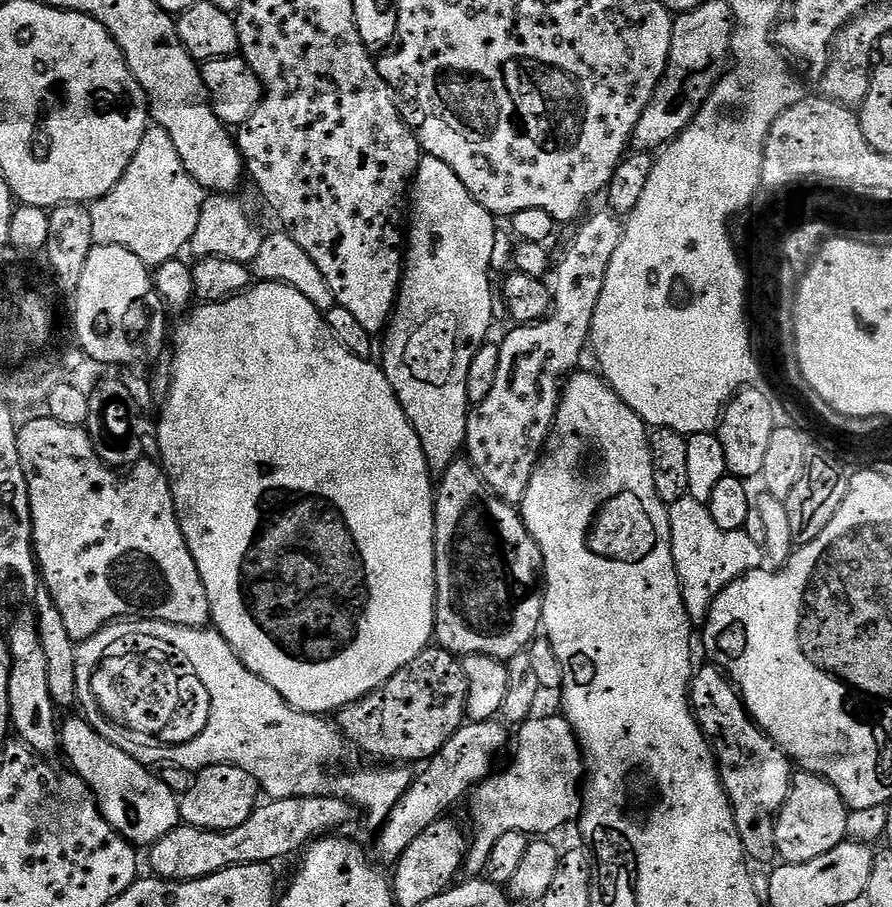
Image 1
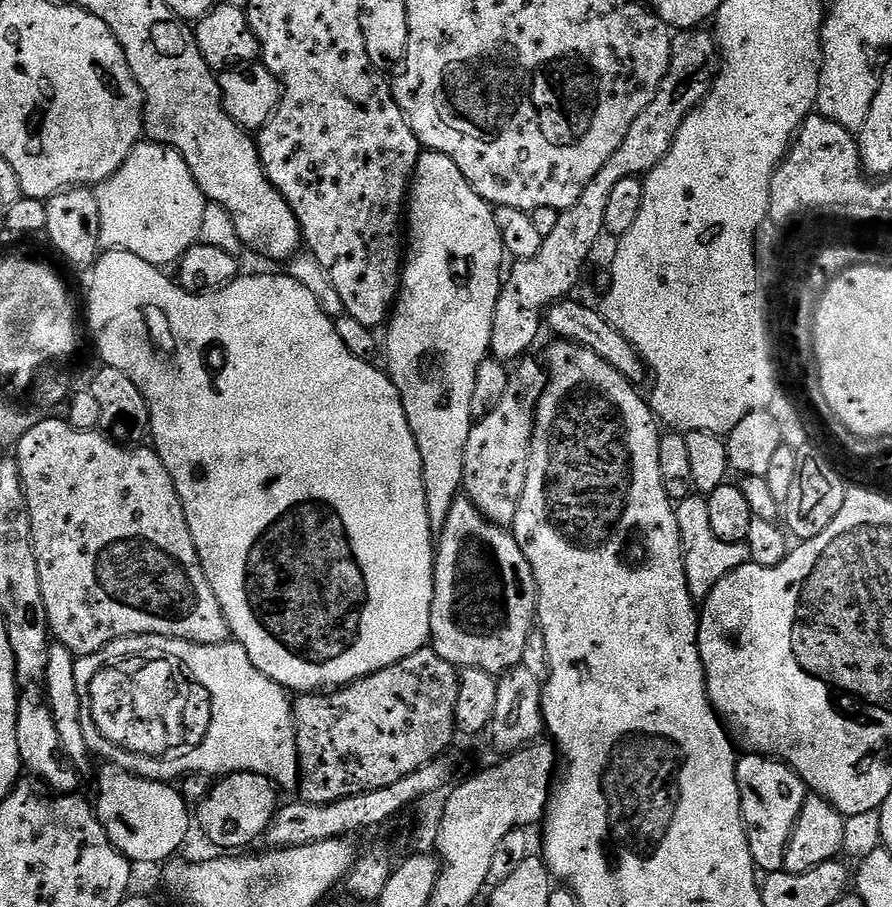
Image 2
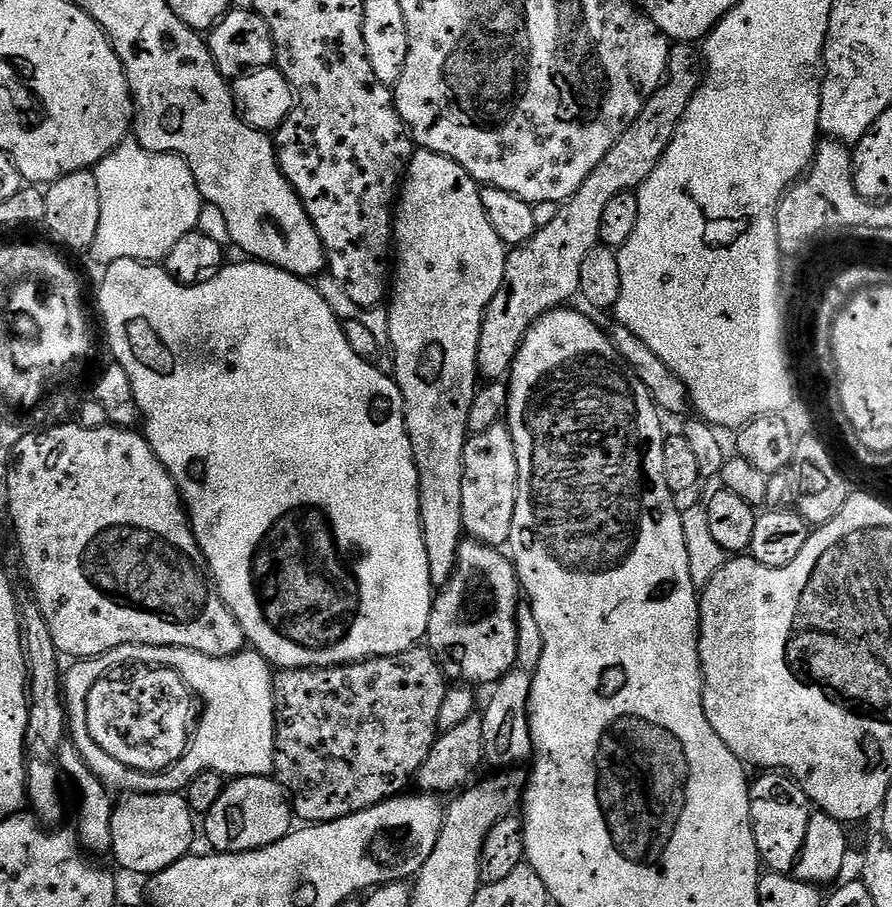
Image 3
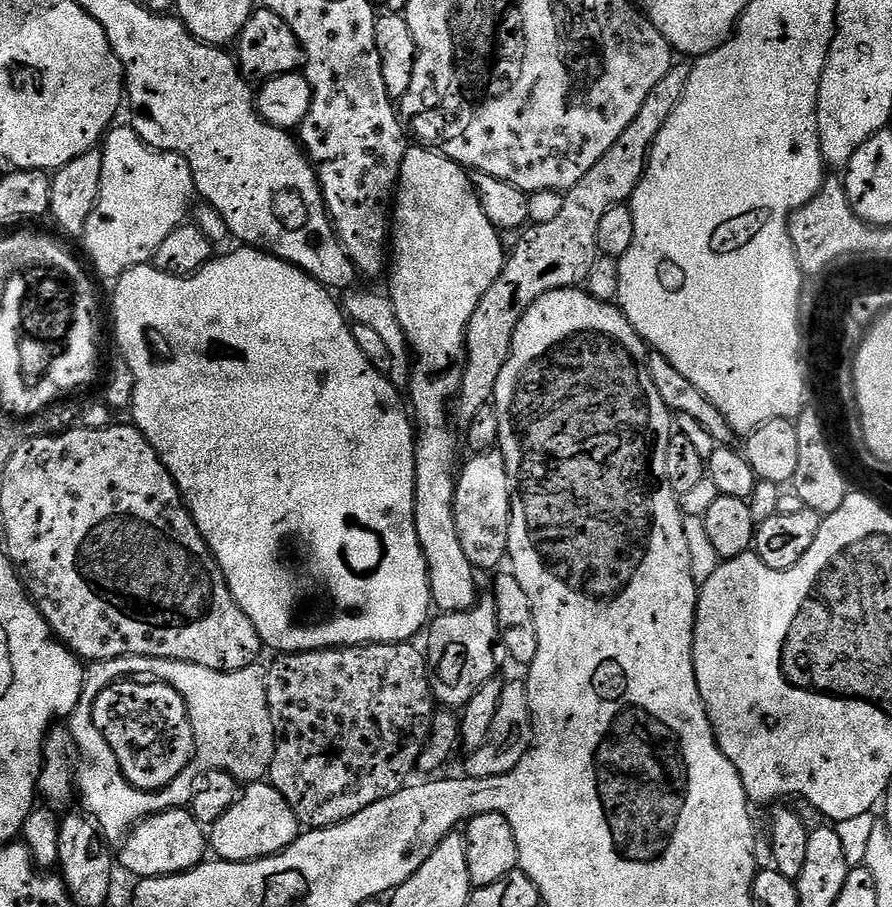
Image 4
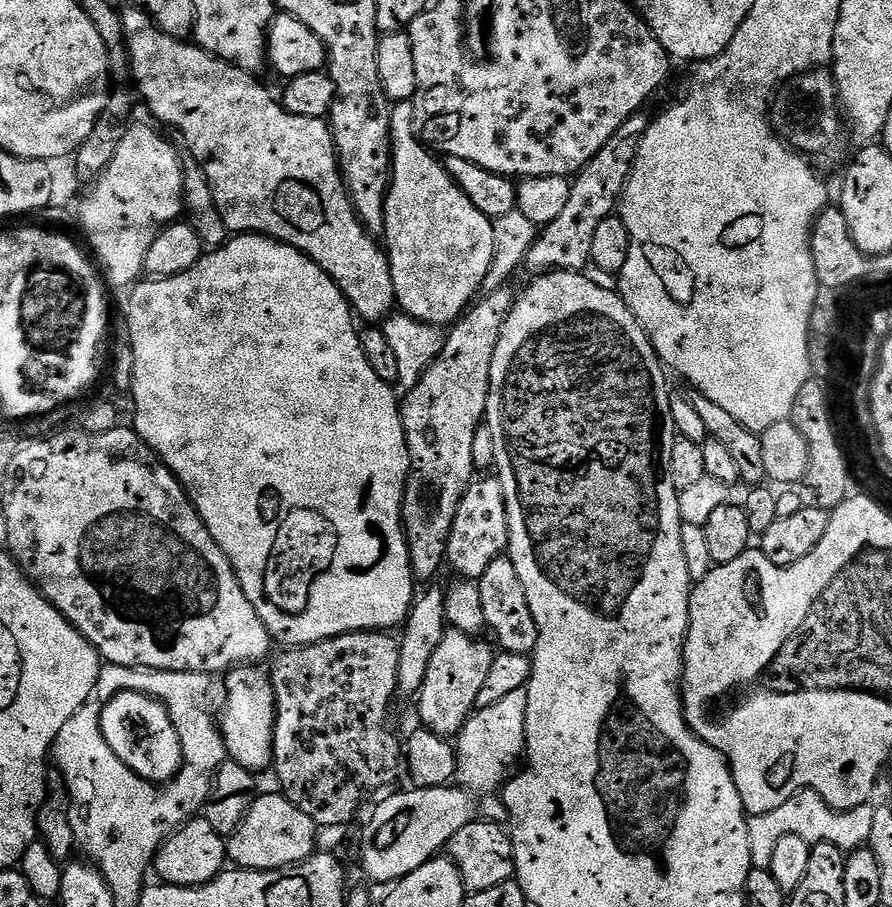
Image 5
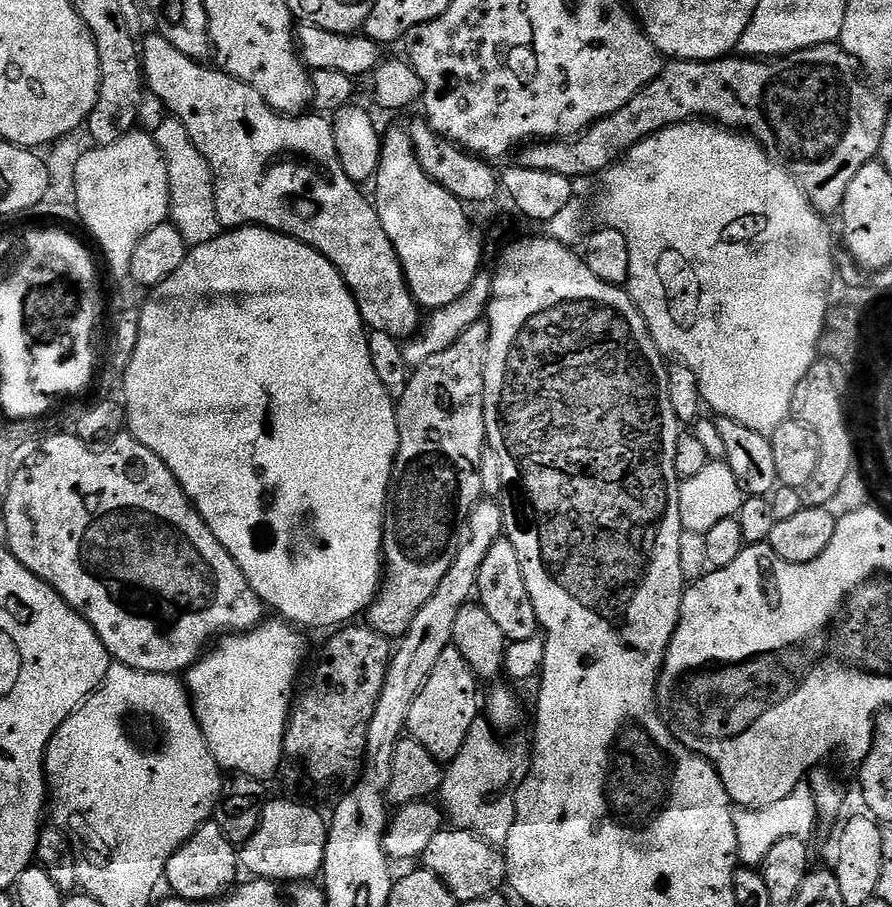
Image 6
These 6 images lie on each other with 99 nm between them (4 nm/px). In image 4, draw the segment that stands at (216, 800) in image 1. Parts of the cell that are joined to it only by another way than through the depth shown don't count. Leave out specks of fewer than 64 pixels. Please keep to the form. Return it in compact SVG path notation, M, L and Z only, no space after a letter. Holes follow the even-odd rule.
M252 782L241 791L240 797L210 828L210 848L217 860L250 862L286 850L301 835L302 825L294 810L282 798L277 788L268 782Z

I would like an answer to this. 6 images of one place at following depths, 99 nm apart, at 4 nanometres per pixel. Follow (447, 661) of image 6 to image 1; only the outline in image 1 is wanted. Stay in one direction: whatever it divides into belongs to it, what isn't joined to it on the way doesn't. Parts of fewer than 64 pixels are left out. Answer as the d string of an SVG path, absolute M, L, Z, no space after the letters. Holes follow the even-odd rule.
M458 458L442 474L441 482L434 492L436 502L436 631L434 640L439 647L445 648L457 658L482 654L495 660L505 662L525 651L532 641L537 639L544 619L544 559L538 542L530 534L530 530L524 524L524 517L520 515L517 505L508 504L500 496L496 496L489 490L488 484L478 473L474 465L467 459Z

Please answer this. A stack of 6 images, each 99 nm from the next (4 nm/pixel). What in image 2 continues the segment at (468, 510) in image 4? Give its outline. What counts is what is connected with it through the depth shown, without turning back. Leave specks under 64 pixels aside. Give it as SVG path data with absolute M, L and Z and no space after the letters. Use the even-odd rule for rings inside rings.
M521 359L509 371L506 392L498 406L494 406L490 414L479 417L472 425L470 438L466 438L463 495L487 520L501 526L511 526L514 522L522 490L526 490L526 466L530 462L536 401L548 384L545 365L528 359Z

